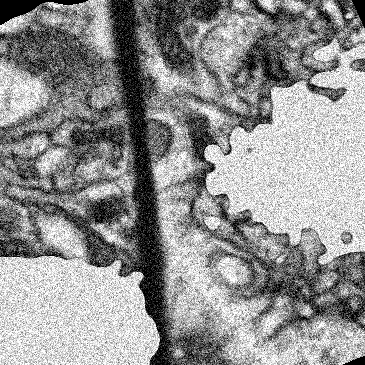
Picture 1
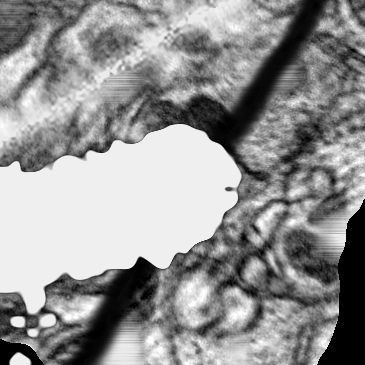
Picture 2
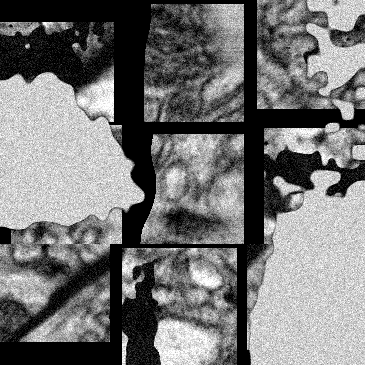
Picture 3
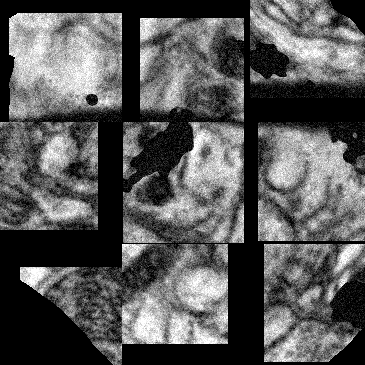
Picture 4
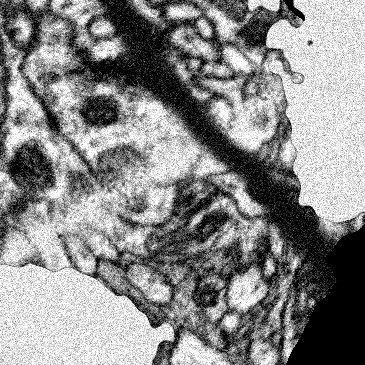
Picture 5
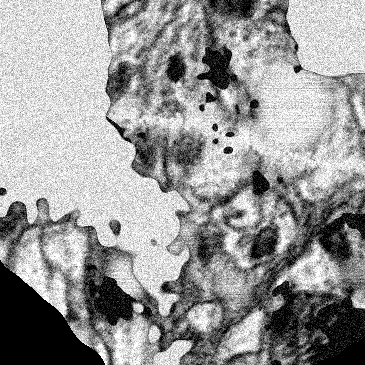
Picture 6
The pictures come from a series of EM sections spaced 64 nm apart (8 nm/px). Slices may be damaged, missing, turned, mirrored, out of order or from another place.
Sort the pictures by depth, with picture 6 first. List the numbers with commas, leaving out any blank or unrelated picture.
6, 2, 4, 5, 3, 1

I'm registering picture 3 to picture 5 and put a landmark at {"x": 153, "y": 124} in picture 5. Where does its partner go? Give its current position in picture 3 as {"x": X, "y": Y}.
{"x": 20, "y": 282}

